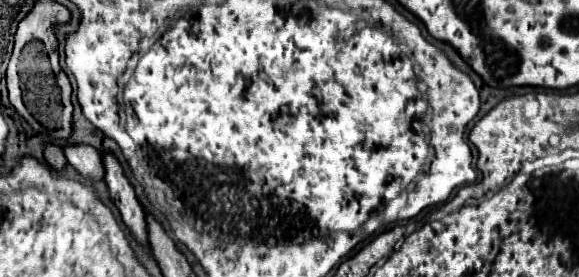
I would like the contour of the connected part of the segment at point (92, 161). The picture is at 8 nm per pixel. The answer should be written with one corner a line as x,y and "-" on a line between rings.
74,145
66,147
64,155
68,163
86,179
92,181
104,181
104,165
100,153
90,145

